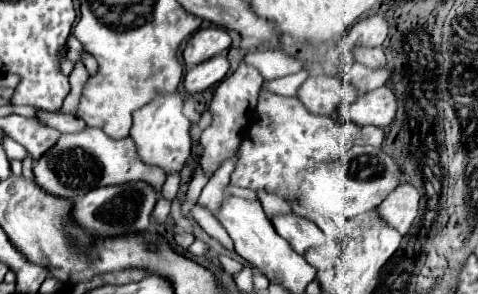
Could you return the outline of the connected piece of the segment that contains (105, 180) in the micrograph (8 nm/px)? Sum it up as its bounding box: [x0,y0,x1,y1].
[34,128,166,200]

